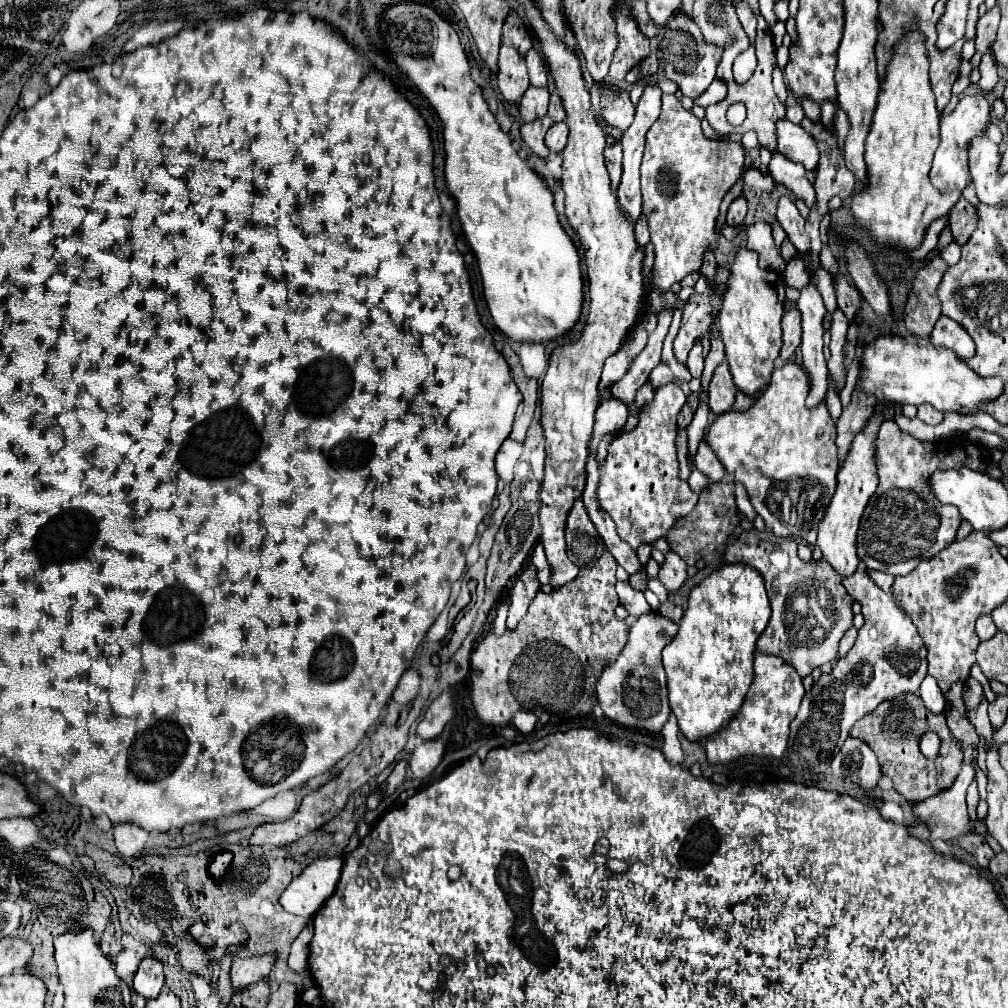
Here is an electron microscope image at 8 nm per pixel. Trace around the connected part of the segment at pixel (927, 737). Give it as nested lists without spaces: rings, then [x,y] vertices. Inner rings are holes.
[[[927,731],[927,733],[921,735],[921,739],[919,739],[919,747],[921,747],[921,753],[923,753],[927,759],[937,759],[937,757],[939,757],[939,749],[941,749],[941,739],[937,737],[937,733]]]

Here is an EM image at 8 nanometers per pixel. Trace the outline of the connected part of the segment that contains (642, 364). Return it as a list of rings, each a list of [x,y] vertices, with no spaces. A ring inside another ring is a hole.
[[[663,311],[663,313],[659,313],[657,317],[659,317],[657,329],[649,335],[649,341],[647,341],[645,349],[631,361],[631,365],[629,365],[627,373],[623,375],[623,379],[617,381],[617,383],[611,387],[611,395],[617,395],[617,397],[625,399],[627,405],[635,399],[637,389],[647,383],[649,373],[651,373],[651,371],[659,365],[659,361],[661,361],[663,339],[665,339],[667,329],[669,329],[669,325],[671,325],[673,313],[671,313],[671,311]]]

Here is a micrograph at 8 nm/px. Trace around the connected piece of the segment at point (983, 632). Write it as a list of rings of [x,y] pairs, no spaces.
[[[981,615],[981,617],[977,619],[977,635],[979,635],[979,639],[981,639],[981,641],[987,641],[987,639],[991,639],[995,633],[997,633],[997,627],[995,627],[993,619],[991,619],[989,615]]]

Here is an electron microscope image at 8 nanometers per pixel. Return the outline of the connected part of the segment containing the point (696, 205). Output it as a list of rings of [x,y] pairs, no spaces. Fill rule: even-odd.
[[[663,95],[661,115],[647,131],[647,145],[641,163],[641,195],[643,195],[643,215],[649,225],[651,243],[655,247],[653,281],[659,289],[667,291],[675,281],[681,281],[691,271],[699,271],[703,263],[703,253],[717,247],[715,221],[719,215],[719,205],[723,195],[739,179],[741,167],[745,163],[745,149],[741,143],[707,139],[701,131],[701,121],[681,107],[675,95]]]

